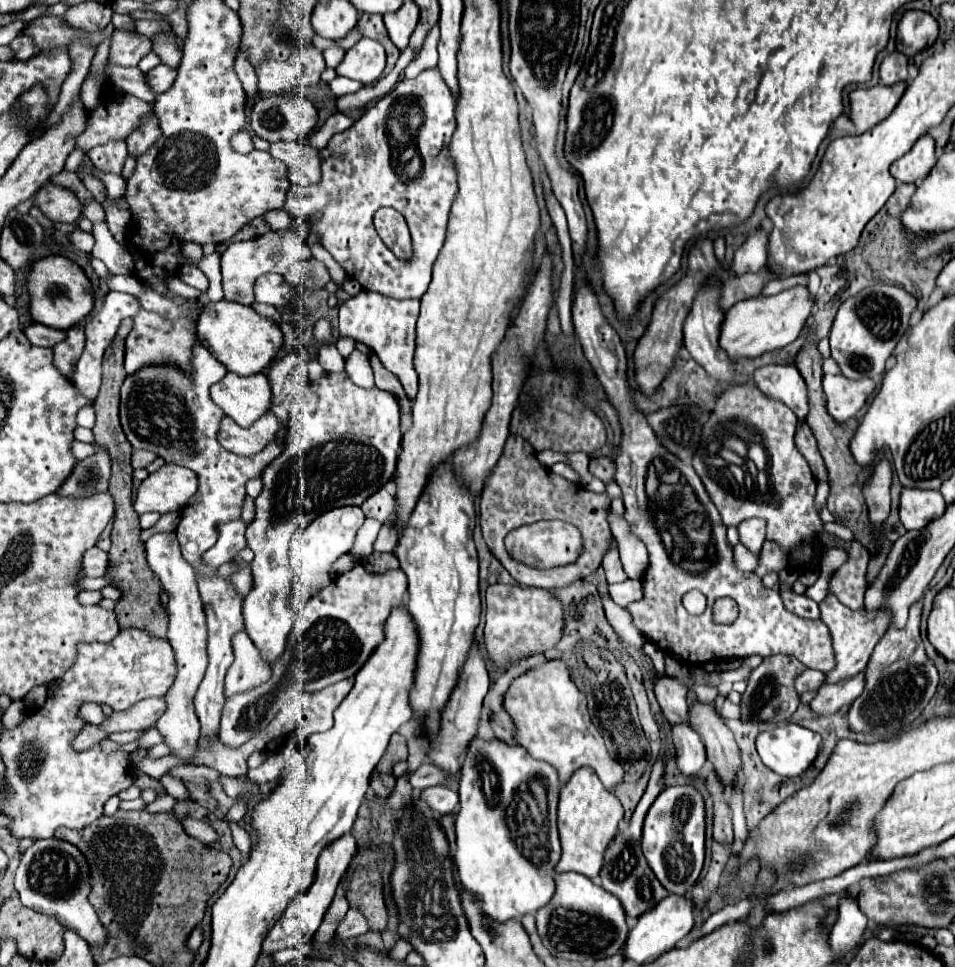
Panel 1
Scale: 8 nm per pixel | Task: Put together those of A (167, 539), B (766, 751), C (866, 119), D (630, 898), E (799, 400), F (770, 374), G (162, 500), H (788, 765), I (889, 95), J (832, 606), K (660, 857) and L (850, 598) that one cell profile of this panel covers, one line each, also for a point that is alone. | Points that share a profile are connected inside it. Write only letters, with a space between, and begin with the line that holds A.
A
B H
C I
D
E F
G
J
K
L

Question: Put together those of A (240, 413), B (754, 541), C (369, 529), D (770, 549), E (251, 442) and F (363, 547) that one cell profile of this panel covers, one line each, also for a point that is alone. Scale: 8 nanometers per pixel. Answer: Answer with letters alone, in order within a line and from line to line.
A
B
C F
D
E

